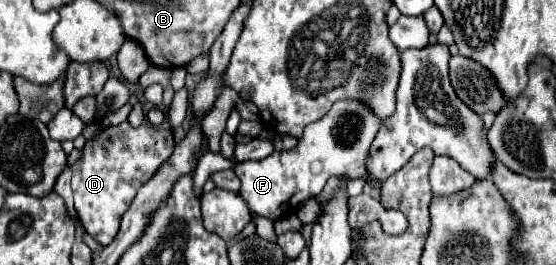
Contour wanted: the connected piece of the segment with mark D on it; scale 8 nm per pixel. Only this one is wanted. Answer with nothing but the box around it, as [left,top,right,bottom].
[71,121,175,247]

